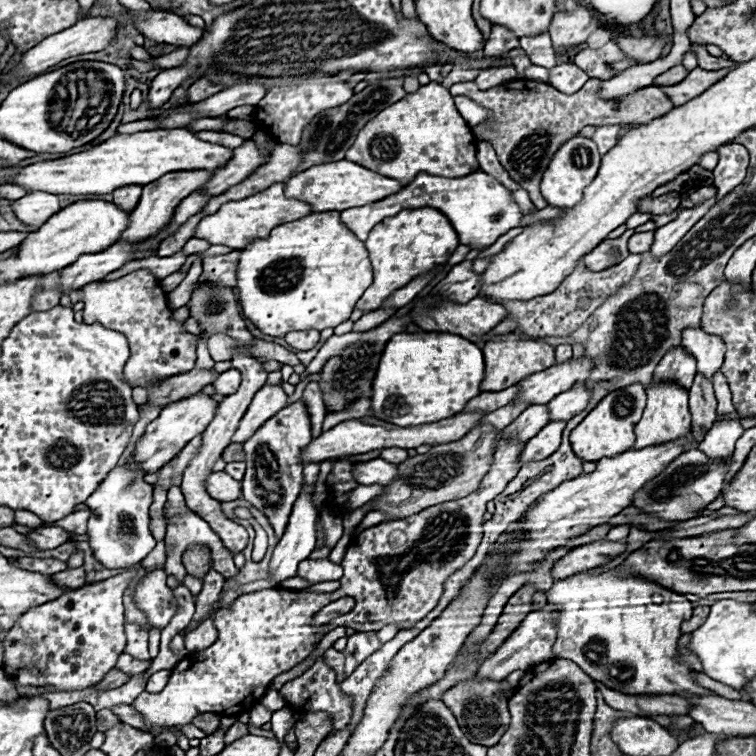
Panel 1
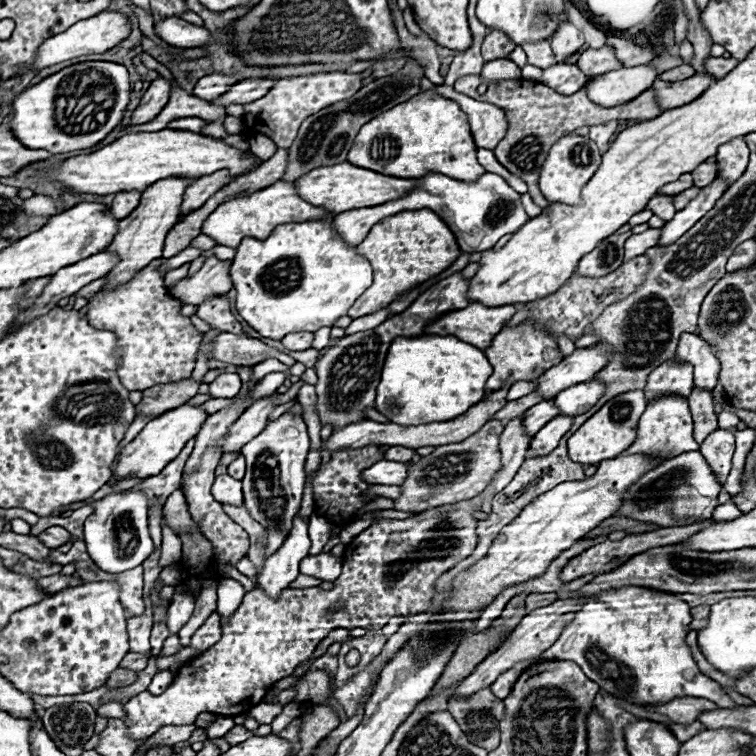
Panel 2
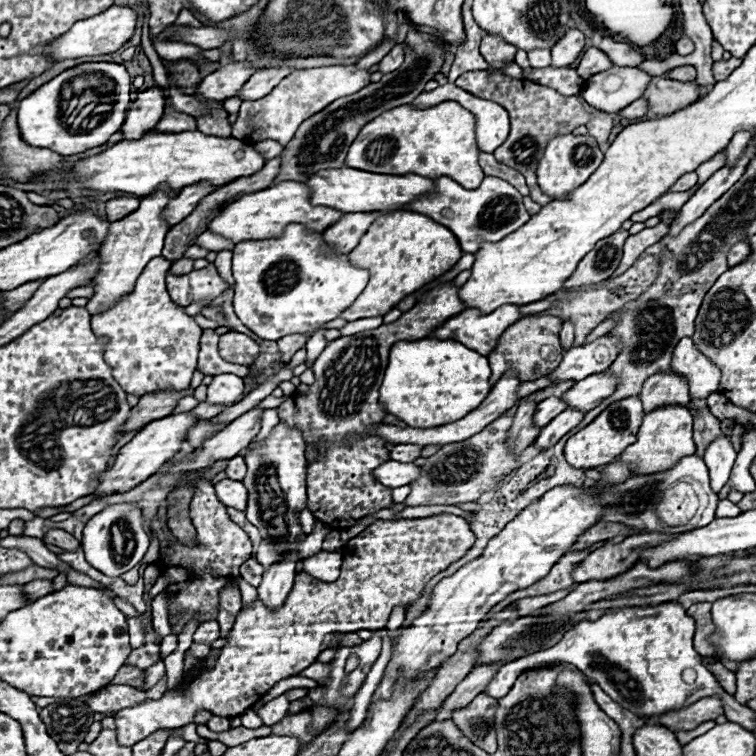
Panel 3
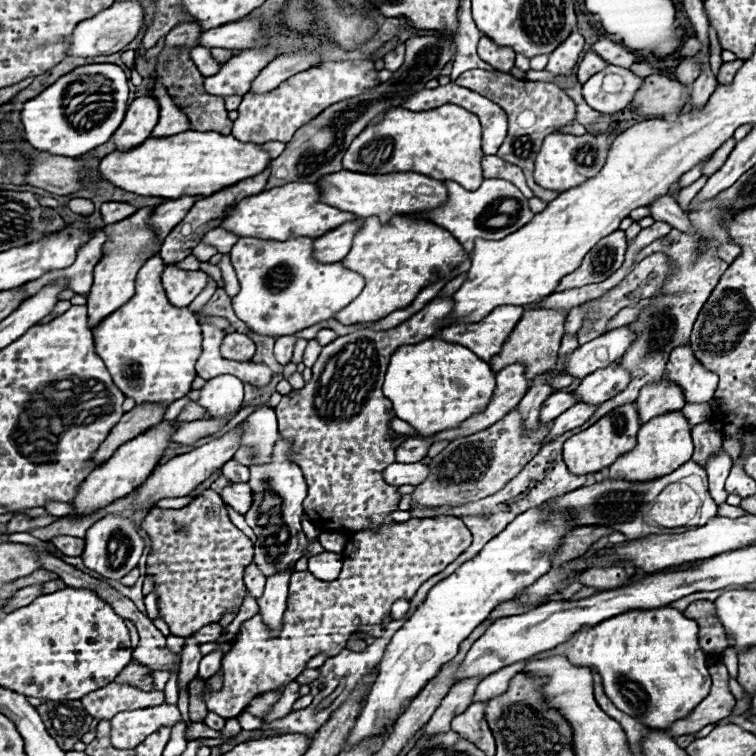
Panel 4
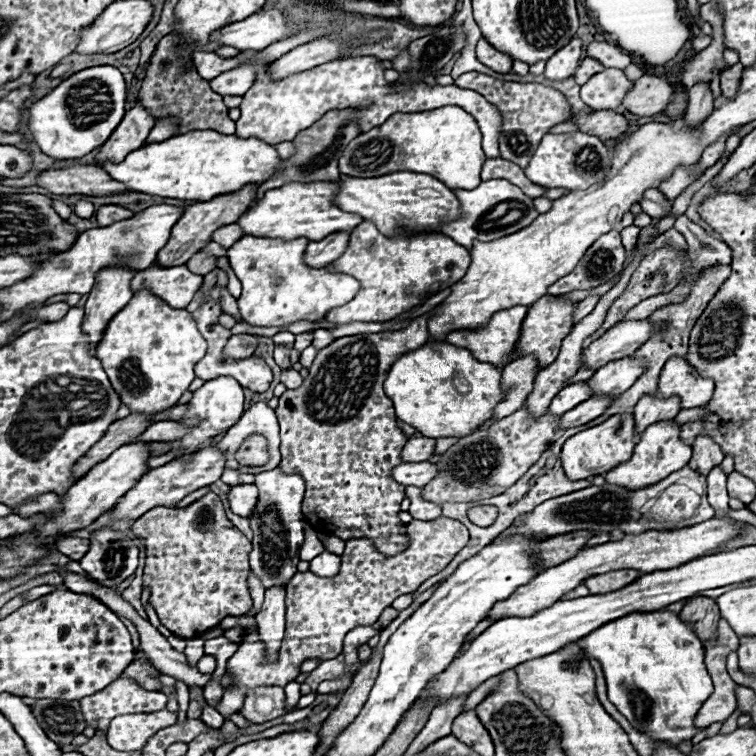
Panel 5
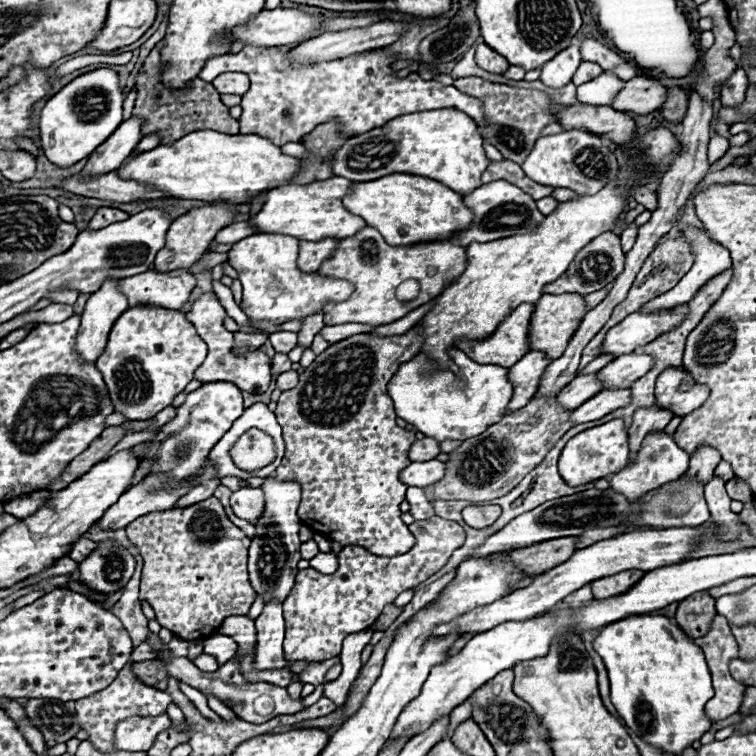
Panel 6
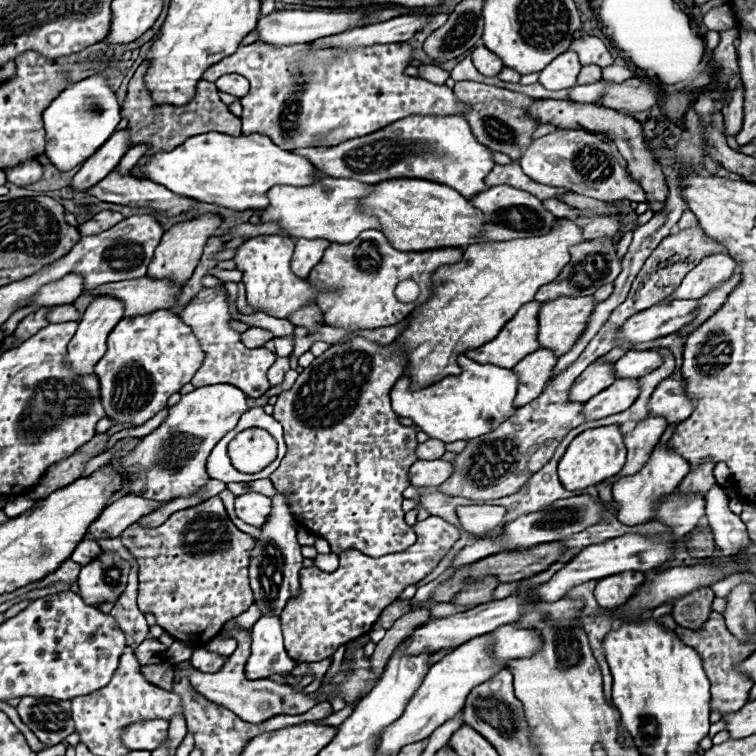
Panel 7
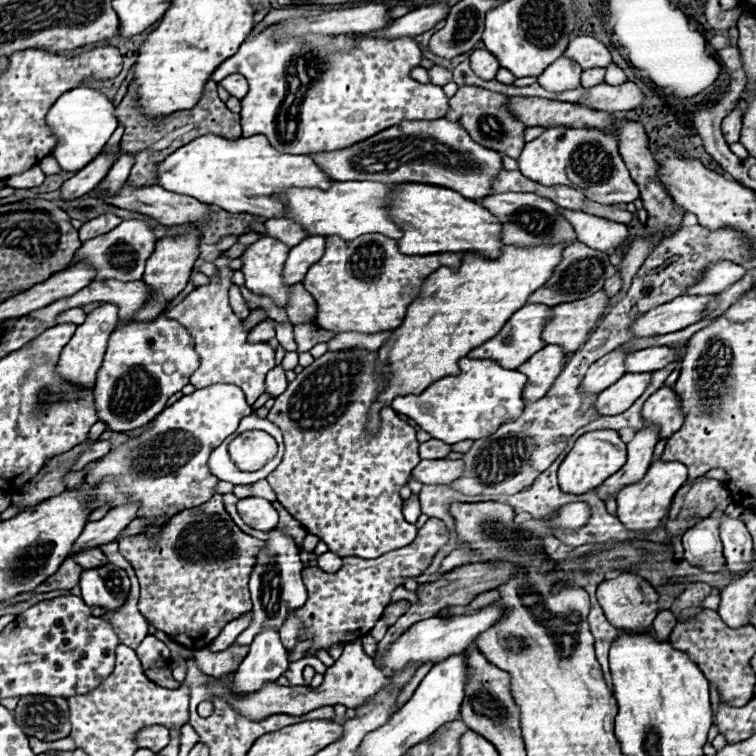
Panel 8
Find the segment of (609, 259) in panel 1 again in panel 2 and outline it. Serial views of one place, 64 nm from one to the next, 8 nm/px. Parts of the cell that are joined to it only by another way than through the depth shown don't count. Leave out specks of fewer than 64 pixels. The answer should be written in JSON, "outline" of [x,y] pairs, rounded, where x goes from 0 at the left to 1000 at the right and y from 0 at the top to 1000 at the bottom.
{"outline":[[[836,307],[820,310],[820,312],[804,312],[786,328],[786,333],[775,336],[765,349],[765,362],[770,365],[799,365],[810,357],[815,357],[825,344],[825,320],[836,312]]]}

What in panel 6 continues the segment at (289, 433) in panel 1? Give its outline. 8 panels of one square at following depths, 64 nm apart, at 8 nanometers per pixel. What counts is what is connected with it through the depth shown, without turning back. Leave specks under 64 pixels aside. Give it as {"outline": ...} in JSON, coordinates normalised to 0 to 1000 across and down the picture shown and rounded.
{"outline":[[[352,630],[349,640],[349,675],[341,685],[339,709],[333,712],[331,722],[331,741],[328,757],[333,778],[349,788],[349,794],[376,794],[389,775],[389,765],[394,759],[394,741],[397,741],[397,696],[394,688],[394,667],[397,667],[397,640],[392,635],[368,635],[362,630]]]}

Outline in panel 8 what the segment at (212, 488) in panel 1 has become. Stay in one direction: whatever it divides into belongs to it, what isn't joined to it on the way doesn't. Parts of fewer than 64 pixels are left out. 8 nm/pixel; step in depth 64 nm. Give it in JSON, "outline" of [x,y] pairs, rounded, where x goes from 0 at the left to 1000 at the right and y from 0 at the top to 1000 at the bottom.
{"outline":[[[331,656],[331,659],[315,661],[315,680],[320,683],[320,688],[325,688],[325,693],[349,704],[360,701],[368,693],[365,672],[360,669],[360,664],[349,659]]]}

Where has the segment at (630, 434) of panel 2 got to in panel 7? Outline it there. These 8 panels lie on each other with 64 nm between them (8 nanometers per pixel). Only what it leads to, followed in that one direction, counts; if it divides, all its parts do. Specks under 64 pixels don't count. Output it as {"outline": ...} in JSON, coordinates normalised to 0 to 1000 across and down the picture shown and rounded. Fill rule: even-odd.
{"outline":[[[815,561],[780,566],[780,569],[772,569],[770,574],[765,574],[754,585],[746,603],[738,611],[738,630],[749,648],[770,648],[775,643],[791,640],[807,630],[815,630],[815,624],[823,622],[825,611],[828,611],[828,590],[825,590],[820,566]],[[796,577],[802,582],[796,582]]]}

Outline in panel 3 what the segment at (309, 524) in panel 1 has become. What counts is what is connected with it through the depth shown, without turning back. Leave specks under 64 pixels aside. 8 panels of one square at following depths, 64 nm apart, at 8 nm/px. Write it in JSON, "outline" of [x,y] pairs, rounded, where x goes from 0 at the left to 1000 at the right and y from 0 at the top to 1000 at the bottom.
{"outline":[[[381,728],[373,741],[360,746],[347,759],[347,770],[341,775],[341,788],[349,799],[357,799],[357,804],[370,804],[381,783],[386,780],[389,762],[392,762],[392,746],[397,735],[392,728]]]}

